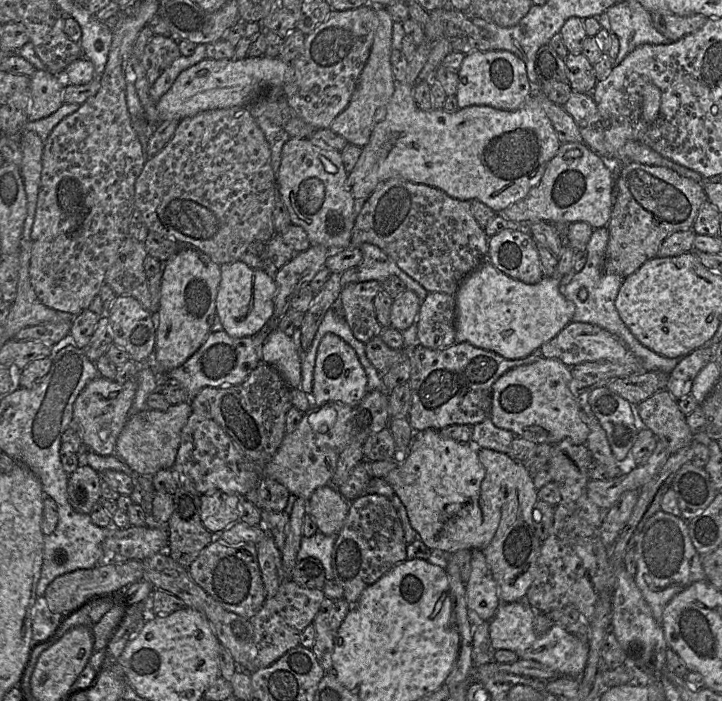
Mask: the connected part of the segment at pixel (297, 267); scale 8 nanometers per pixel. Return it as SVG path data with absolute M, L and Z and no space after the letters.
M311 246L308 250L296 253L284 266L274 273L276 293L275 310L264 327L253 337L257 354L262 360L262 345L267 337L278 329L279 321L290 309L293 297L303 285L309 284L314 276L325 267L329 249L324 246Z

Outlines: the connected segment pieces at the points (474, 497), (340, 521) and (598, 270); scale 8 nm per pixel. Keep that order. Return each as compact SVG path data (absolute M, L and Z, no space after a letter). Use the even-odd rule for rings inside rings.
M439 430L416 432L402 463L385 481L405 505L412 528L431 550L453 554L459 550L485 546L483 514L480 507L481 483L485 468L473 443L460 443L441 435Z
M333 485L317 488L308 501L308 513L324 535L336 535L342 530L350 510L348 502Z
M606 227L594 229L585 248L587 258L583 269L577 272L568 284L565 286L561 285L560 291L562 295L575 305L572 322L594 324L615 335L638 359L643 371L660 371L670 374L684 357L666 358L648 349L634 337L619 316L615 307L615 299L625 278L607 274L604 271L605 251L608 246L608 239L609 233ZM581 288L586 288L587 290L587 298L585 300L580 300L578 297L578 292Z

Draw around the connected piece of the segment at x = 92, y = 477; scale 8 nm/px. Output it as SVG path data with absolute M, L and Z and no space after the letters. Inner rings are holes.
M79 465L68 480L67 495L72 508L90 514L101 496L100 473L89 465Z

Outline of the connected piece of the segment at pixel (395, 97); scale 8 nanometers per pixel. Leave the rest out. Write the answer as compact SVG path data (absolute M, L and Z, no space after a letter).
M440 8L429 12L430 21L425 27L424 41L416 48L414 56L408 62L406 79L403 82L396 83L396 88L388 103L384 119L373 129L369 142L362 148L362 153L354 169L348 174L347 186L352 196L357 201L365 201L382 182L393 178L402 178L413 183L438 188L444 191L448 196L455 199L462 201L479 200L497 213L525 198L530 189L539 183L547 164L558 152L561 143L558 139L557 133L544 109L541 107L539 101L531 94L531 91L523 104L516 110L499 110L490 106L472 105L462 109L459 108L455 112L446 112L442 108L423 111L417 106L414 99L414 87L418 82L418 75L427 62L432 48L440 39L444 38L442 33L442 16L444 11L445 10L443 8Z

